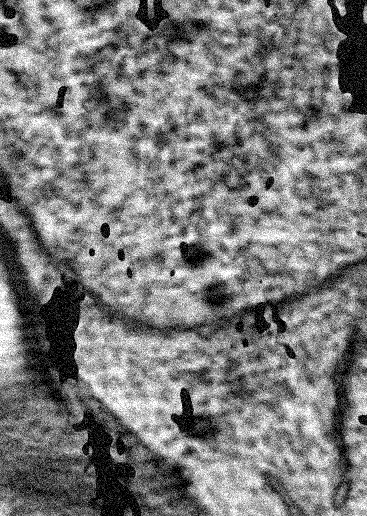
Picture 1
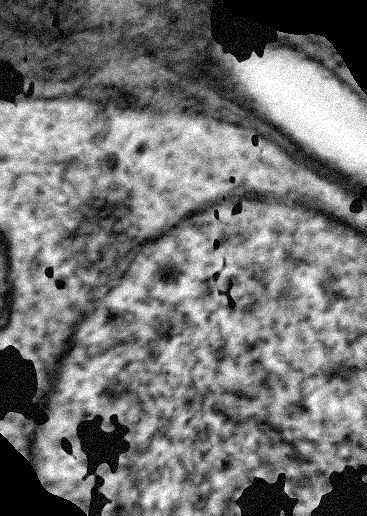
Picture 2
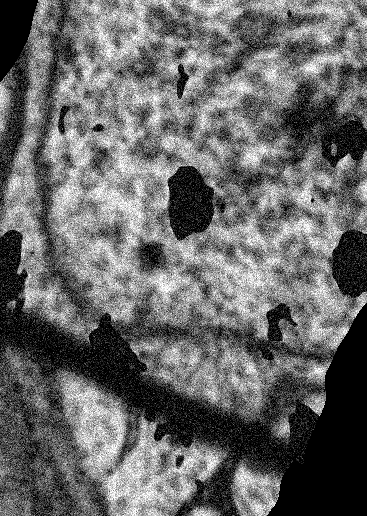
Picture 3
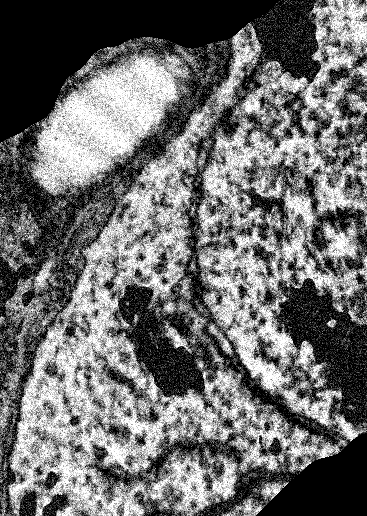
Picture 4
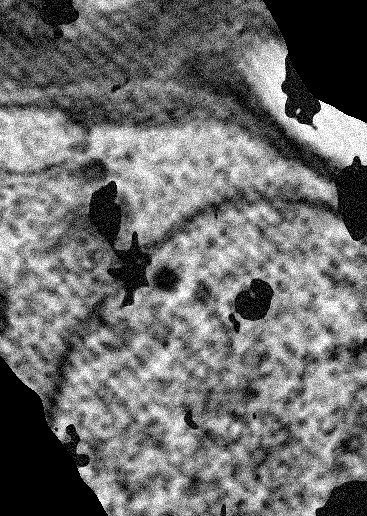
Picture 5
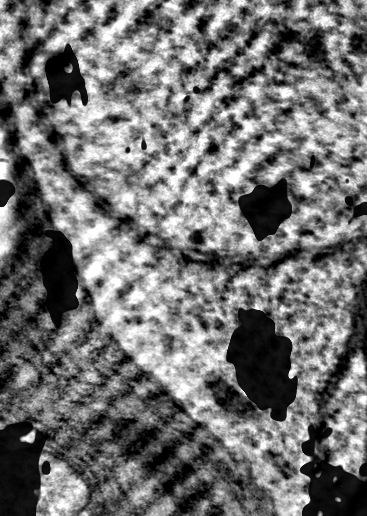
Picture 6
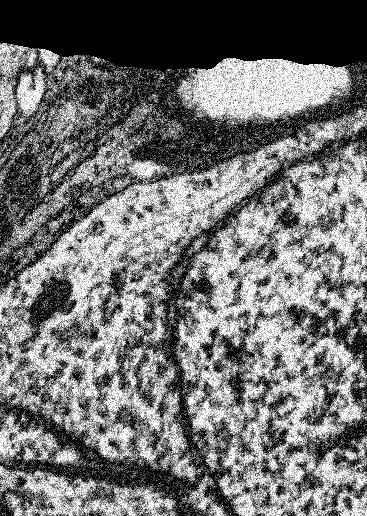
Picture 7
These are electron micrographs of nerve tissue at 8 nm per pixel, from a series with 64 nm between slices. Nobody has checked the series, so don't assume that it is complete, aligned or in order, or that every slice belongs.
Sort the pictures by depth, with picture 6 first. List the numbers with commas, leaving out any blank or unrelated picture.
6, 7, 3, 1, 5, 2, 4

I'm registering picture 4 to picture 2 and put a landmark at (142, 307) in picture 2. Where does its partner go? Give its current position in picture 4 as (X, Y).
(264, 326)

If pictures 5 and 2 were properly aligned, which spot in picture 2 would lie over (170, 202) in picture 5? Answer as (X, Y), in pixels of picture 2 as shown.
(178, 197)

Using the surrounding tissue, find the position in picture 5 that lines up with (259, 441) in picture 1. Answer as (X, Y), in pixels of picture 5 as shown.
(33, 193)

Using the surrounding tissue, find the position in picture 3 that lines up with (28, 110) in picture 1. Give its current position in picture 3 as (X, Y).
(99, 19)

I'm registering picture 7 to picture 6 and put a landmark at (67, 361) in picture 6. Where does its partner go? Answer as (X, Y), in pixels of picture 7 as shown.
(96, 157)

